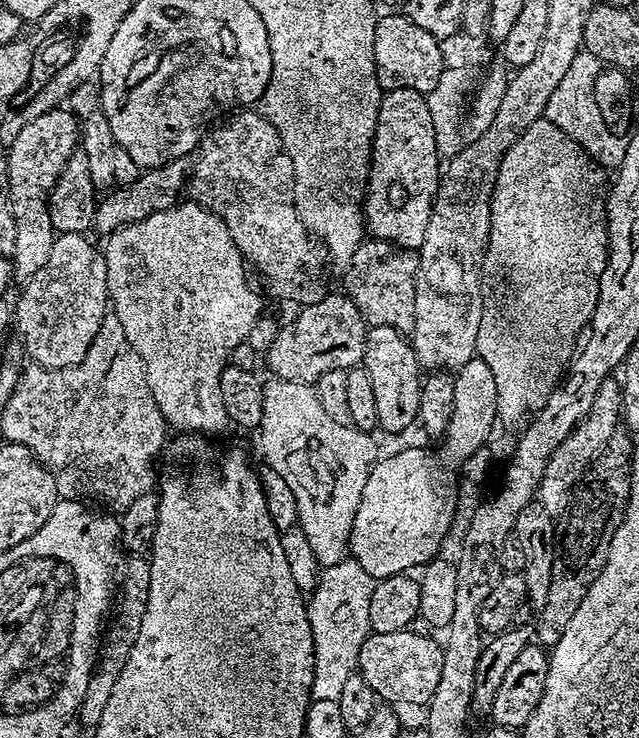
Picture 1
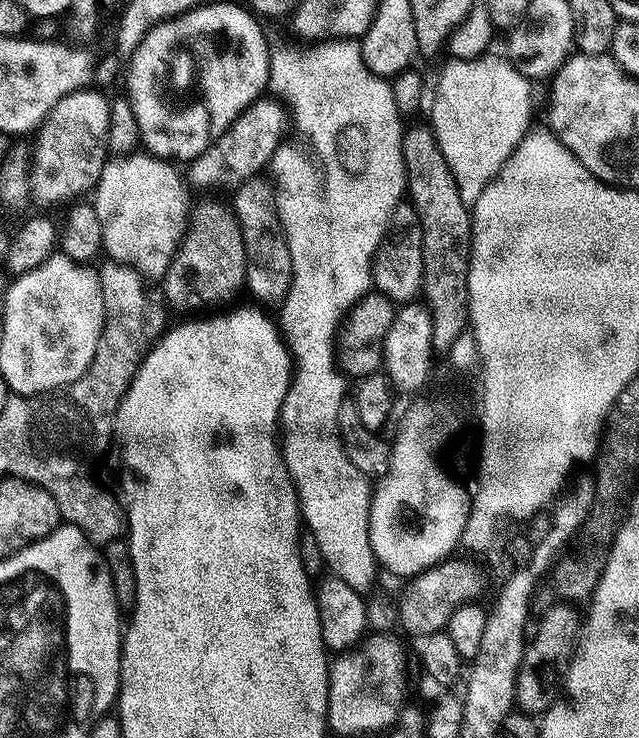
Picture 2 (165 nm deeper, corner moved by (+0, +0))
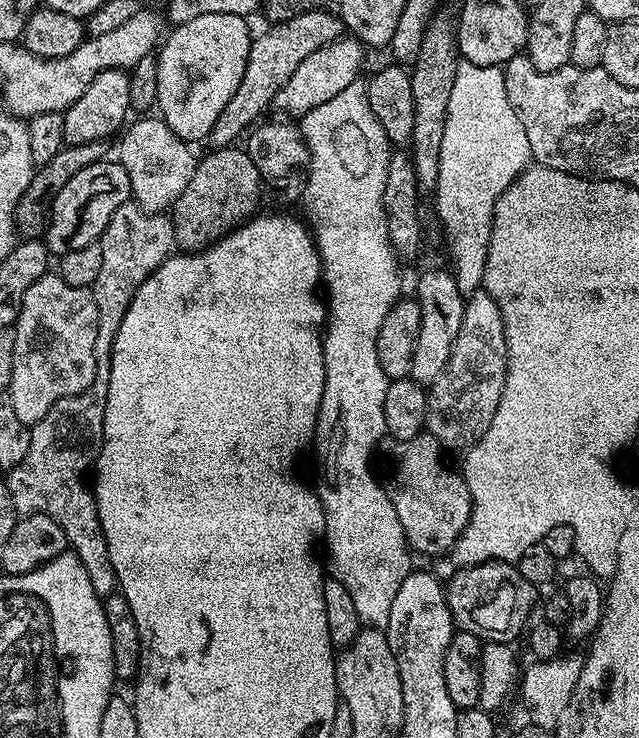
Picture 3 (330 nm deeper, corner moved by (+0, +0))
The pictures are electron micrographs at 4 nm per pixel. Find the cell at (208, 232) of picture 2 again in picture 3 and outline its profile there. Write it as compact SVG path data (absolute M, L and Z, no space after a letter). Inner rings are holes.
M229 146L213 149L209 153L197 163L193 178L190 178L186 190L176 199L170 212L175 245L186 252L200 250L217 242L257 211L262 181L257 164L247 151L238 146Z

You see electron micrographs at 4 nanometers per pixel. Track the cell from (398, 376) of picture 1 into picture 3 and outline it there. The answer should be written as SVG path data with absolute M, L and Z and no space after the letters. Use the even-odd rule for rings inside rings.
M446 267L426 269L416 280L414 299L420 303L422 326L418 330L418 342L414 346L410 376L416 383L430 386L438 378L438 374L446 370L446 362L450 362L450 350L458 338L458 330L462 330L466 298L458 290L456 277Z

